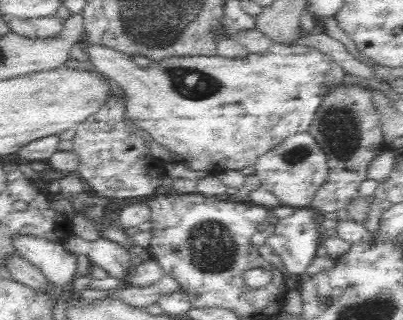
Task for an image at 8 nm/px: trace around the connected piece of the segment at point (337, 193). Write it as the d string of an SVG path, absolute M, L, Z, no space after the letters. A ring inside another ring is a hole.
M338 87L324 98L320 110L310 126L309 134L327 154L329 174L324 185L316 192L311 207L322 214L335 216L340 209L347 209L356 198L361 197L358 187L367 177L368 166L386 147L382 143L381 119L370 104L370 94L364 88Z

